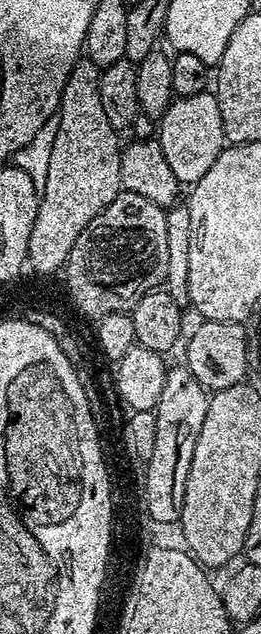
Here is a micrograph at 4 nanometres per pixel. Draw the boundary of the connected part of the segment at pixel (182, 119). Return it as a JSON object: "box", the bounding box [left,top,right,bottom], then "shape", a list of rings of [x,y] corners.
{"box":[156,92,227,183],"shape":[[[210,92],[187,98],[175,97],[161,116],[156,137],[164,148],[164,160],[168,160],[172,172],[176,172],[179,183],[198,182],[200,176],[204,176],[204,172],[216,164],[216,156],[220,156],[227,145],[217,97]]]}

